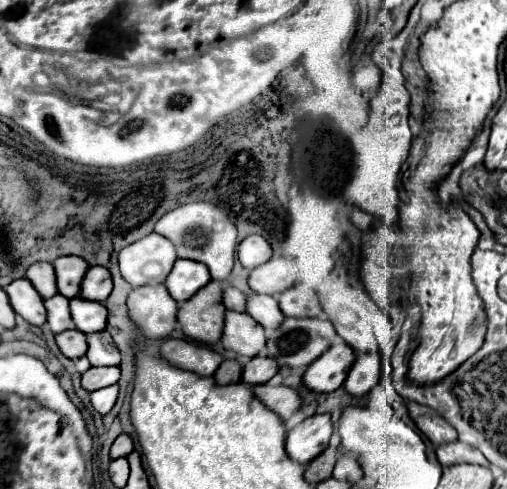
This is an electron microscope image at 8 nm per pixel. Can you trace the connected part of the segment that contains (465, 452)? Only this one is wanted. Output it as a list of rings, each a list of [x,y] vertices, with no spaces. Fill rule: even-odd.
[[[450,441],[436,447],[436,459],[440,459],[442,467],[454,465],[454,463],[476,463],[476,465],[488,465],[488,461],[478,453],[478,449],[462,443],[462,441]]]

